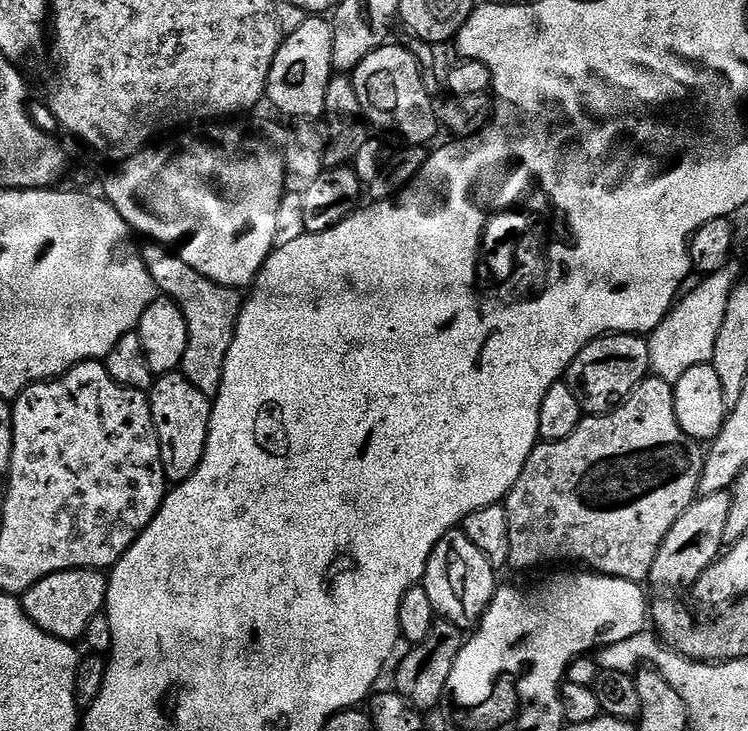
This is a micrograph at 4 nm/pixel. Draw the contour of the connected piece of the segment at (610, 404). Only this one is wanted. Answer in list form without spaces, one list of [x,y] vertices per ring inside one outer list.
[[[609,334],[591,340],[568,367],[566,382],[578,398],[581,413],[603,416],[620,407],[634,389],[650,375],[648,341],[640,334]]]

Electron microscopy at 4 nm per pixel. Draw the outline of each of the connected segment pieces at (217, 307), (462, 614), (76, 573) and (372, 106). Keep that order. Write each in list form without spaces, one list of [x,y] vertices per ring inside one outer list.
[[[155,242],[145,245],[140,248],[140,257],[142,262],[146,262],[146,270],[150,270],[150,278],[154,278],[157,289],[167,299],[174,301],[186,318],[188,345],[180,363],[182,375],[194,382],[194,386],[198,386],[202,394],[215,398],[222,386],[226,354],[230,350],[230,342],[234,342],[234,330],[238,326],[242,307],[241,293],[237,289],[215,284],[210,278],[200,276],[198,270],[186,266],[186,262],[182,262],[182,258],[173,249]]]
[[[453,530],[442,537],[430,554],[422,586],[430,597],[430,606],[434,606],[441,621],[468,630],[468,627],[471,629],[479,625],[488,605],[492,603],[498,587],[496,576],[497,569],[484,557],[482,550],[478,550],[478,546],[470,542],[468,535],[463,530]]]
[[[75,568],[69,572],[55,572],[46,578],[42,578],[42,582],[38,582],[29,592],[25,592],[22,597],[24,613],[37,626],[42,630],[46,630],[46,634],[69,642],[83,641],[84,635],[86,634],[86,626],[92,619],[105,611],[107,602],[108,576],[103,571],[95,568]]]
[[[395,42],[374,50],[374,54],[362,58],[362,62],[351,73],[354,86],[358,90],[358,102],[362,102],[364,119],[373,129],[385,128],[388,132],[397,132],[405,136],[412,146],[424,146],[436,136],[438,129],[438,112],[432,108],[432,100],[428,97],[429,85],[422,82],[418,62],[407,47],[399,48]]]

